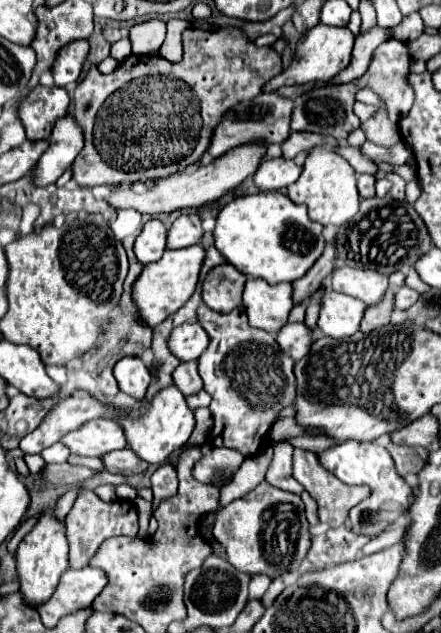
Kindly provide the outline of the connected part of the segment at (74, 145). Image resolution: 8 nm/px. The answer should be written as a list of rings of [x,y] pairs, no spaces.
[[[72,111],[56,121],[48,143],[48,151],[40,157],[32,171],[36,185],[56,183],[56,179],[74,163],[76,155],[84,147],[82,127],[76,123]]]

